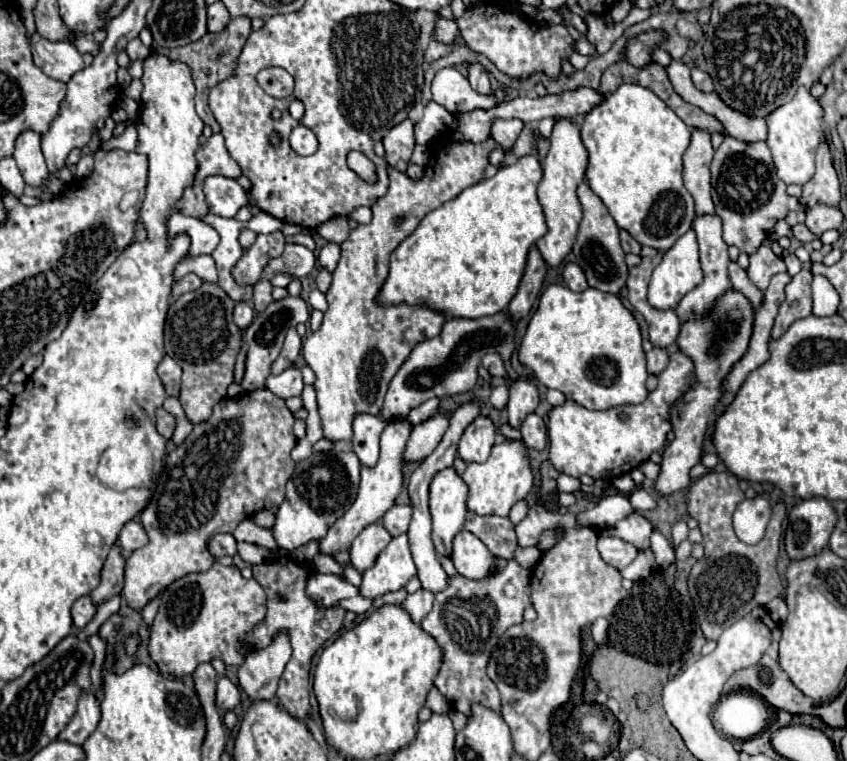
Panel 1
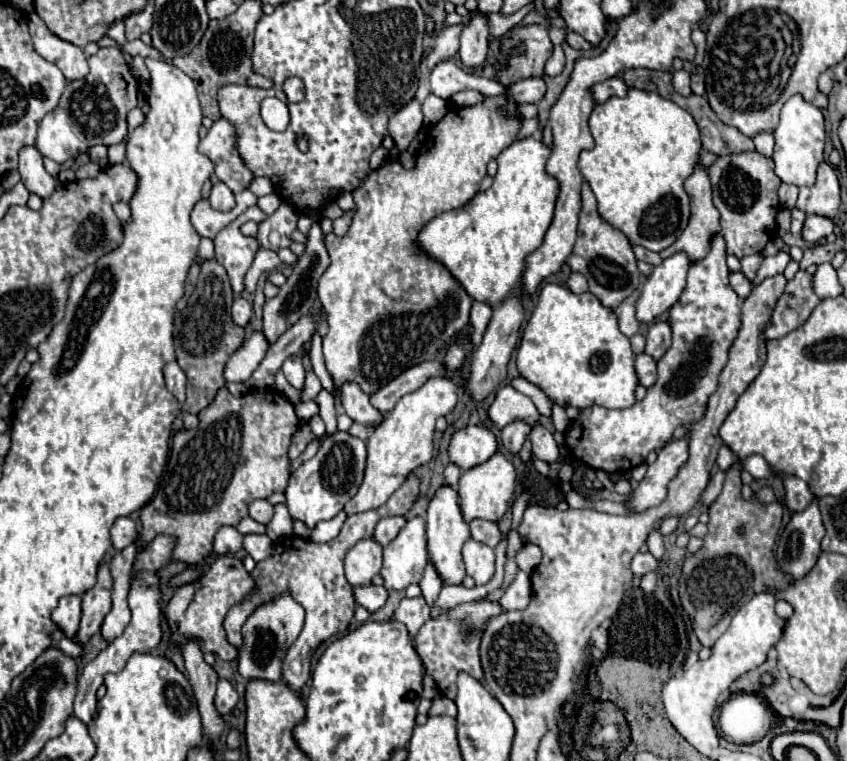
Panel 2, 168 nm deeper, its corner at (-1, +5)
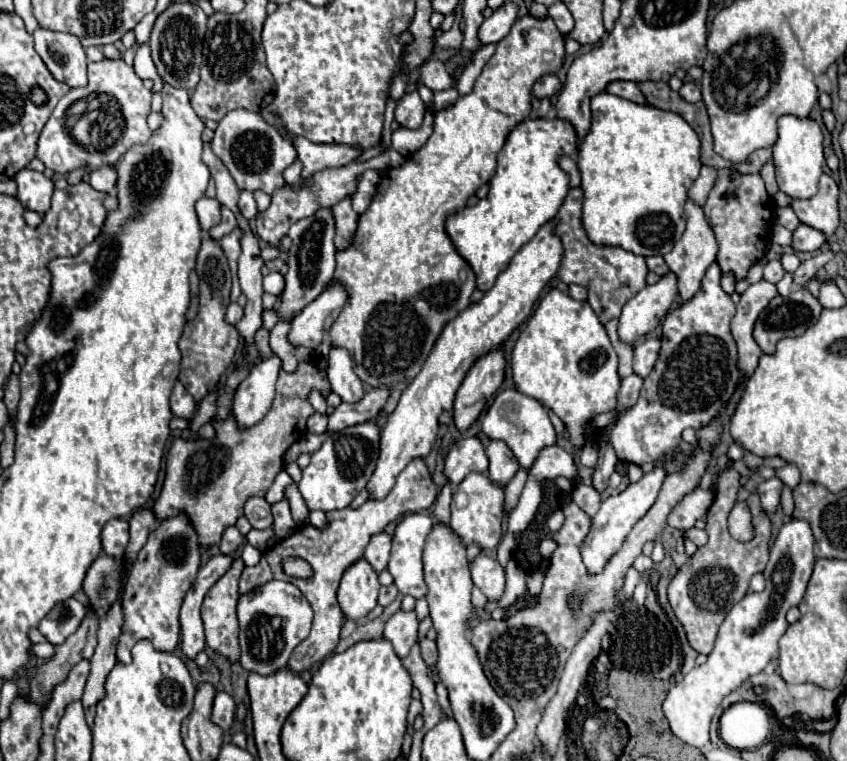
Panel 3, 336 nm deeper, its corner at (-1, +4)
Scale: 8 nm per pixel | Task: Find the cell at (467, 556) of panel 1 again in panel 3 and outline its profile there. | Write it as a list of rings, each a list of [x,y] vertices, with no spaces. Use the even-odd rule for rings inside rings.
[[[480,553],[472,567],[472,581],[474,585],[490,599],[490,601],[498,601],[504,595],[504,587],[506,587],[506,579],[504,579],[504,569],[496,559],[490,559],[488,555]]]

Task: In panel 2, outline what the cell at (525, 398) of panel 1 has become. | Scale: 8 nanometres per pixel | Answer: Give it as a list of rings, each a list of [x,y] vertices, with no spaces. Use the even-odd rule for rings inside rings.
[[[510,422],[508,426],[502,428],[502,444],[510,450],[510,452],[520,452],[526,436],[530,432],[530,426],[526,422]]]

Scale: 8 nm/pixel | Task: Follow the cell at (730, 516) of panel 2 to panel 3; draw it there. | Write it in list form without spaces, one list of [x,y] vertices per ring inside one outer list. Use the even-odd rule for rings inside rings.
[[[728,469],[720,475],[714,503],[708,509],[706,515],[706,531],[708,531],[708,543],[700,547],[674,575],[674,579],[668,585],[668,601],[682,623],[686,637],[698,653],[708,655],[714,647],[716,633],[720,623],[724,621],[726,613],[730,611],[732,605],[736,605],[748,589],[748,583],[754,573],[764,571],[768,563],[768,541],[770,541],[770,517],[762,511],[760,507],[760,497],[754,493],[748,497],[746,505],[752,513],[752,527],[754,527],[754,537],[746,543],[736,541],[726,527],[726,517],[730,509],[736,503],[736,493],[740,489],[740,473],[734,469]]]

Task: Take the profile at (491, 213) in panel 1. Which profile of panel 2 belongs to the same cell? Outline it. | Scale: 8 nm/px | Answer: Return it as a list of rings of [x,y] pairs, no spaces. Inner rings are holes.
[[[532,136],[512,142],[496,158],[498,172],[488,190],[478,192],[462,208],[438,214],[418,232],[418,250],[444,264],[472,300],[500,304],[520,282],[526,256],[542,244],[558,194],[556,180],[544,168],[548,156],[550,148]]]

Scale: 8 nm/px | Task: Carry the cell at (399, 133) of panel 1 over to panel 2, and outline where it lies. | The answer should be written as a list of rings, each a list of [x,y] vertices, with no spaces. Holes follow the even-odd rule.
[[[414,98],[408,102],[402,110],[398,110],[390,122],[388,122],[388,132],[394,140],[394,146],[404,152],[410,142],[416,138],[418,130],[422,126],[422,112],[420,112],[420,102]]]

